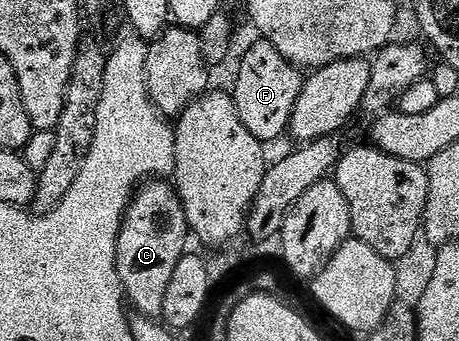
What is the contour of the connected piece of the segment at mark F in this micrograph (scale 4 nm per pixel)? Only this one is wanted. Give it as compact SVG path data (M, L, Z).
M260 39L257 42L257 45L252 45L245 51L244 58L240 61L240 70L236 73L236 90L231 90L230 96L245 127L261 143L269 143L268 141L276 141L283 133L285 136L289 132L288 124L292 118L294 103L298 103L298 95L302 91L306 77L297 66L291 65L269 41Z

